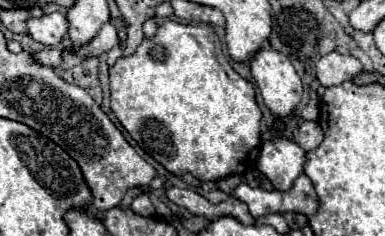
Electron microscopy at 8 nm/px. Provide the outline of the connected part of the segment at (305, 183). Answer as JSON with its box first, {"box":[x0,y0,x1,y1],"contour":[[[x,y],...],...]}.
{"box":[234,174,320,218],"contour":[[[300,174],[290,190],[278,192],[278,190],[262,190],[262,188],[250,188],[248,184],[240,184],[234,192],[234,198],[248,204],[250,214],[254,218],[264,214],[280,214],[280,212],[302,212],[304,216],[314,216],[318,212],[320,200],[314,192],[312,182],[308,176]]]}

